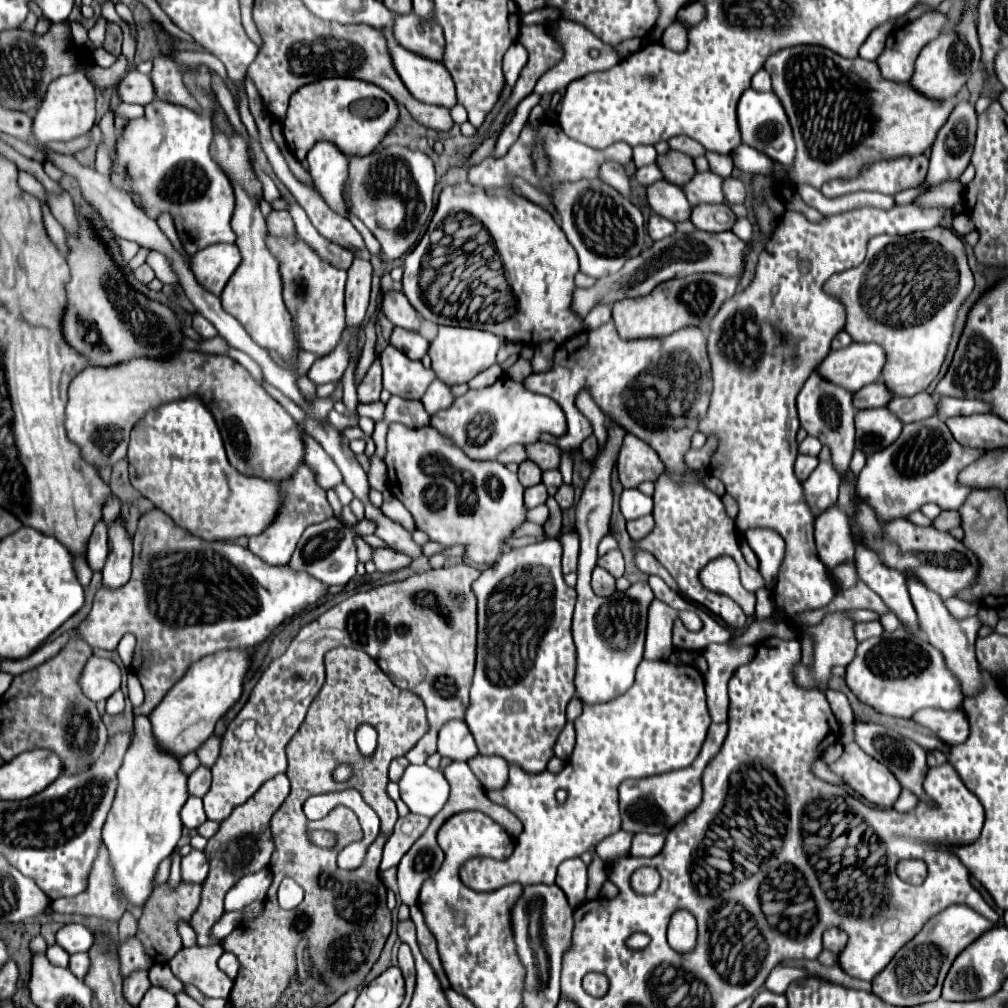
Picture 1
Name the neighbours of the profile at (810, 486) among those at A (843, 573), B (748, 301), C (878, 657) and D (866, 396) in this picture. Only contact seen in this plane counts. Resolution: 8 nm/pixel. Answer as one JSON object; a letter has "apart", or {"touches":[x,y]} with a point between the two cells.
{"A":"apart","B":{"touches":[807,502]},"C":"apart","D":"apart"}

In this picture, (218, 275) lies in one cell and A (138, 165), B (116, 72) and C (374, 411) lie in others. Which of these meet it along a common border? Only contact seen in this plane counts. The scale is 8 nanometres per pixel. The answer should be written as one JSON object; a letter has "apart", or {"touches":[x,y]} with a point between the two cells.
{"A":{"touches":[211,244]},"B":"apart","C":"apart"}

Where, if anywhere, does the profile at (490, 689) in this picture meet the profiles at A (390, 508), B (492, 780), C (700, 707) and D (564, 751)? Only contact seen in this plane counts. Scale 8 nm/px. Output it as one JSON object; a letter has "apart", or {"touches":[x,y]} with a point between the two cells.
{"A":"apart","B":{"touches":[497,755]},"C":{"touches":[525,769]},"D":{"touches":[557,738]}}

